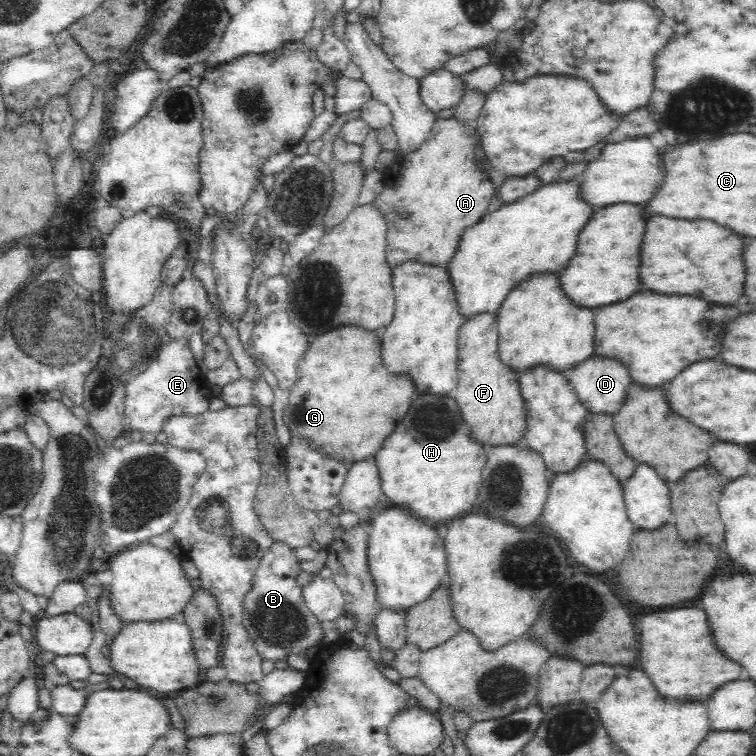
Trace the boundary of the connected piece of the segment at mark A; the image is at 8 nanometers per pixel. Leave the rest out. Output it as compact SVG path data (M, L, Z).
M454 117L436 120L434 128L420 146L396 158L390 168L382 172L384 188L376 195L372 209L376 209L384 221L387 233L385 261L390 270L396 270L408 262L425 268L445 268L463 232L479 224L488 213L488 206L494 196L494 187L488 179L488 169L485 166L476 167L473 162L476 154L473 154L471 144L466 138L468 131Z

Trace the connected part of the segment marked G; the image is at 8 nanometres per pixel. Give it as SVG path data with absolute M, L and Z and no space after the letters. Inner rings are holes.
M336 328L313 339L303 357L296 362L296 378L286 390L288 400L282 408L282 424L293 440L301 442L306 449L312 449L312 453L326 461L347 466L368 461L384 446L384 440L402 423L410 410L410 398L414 396L412 386L408 386L408 382L400 382L400 378L388 378L384 374L380 344L374 336L376 332L368 338L366 332Z

